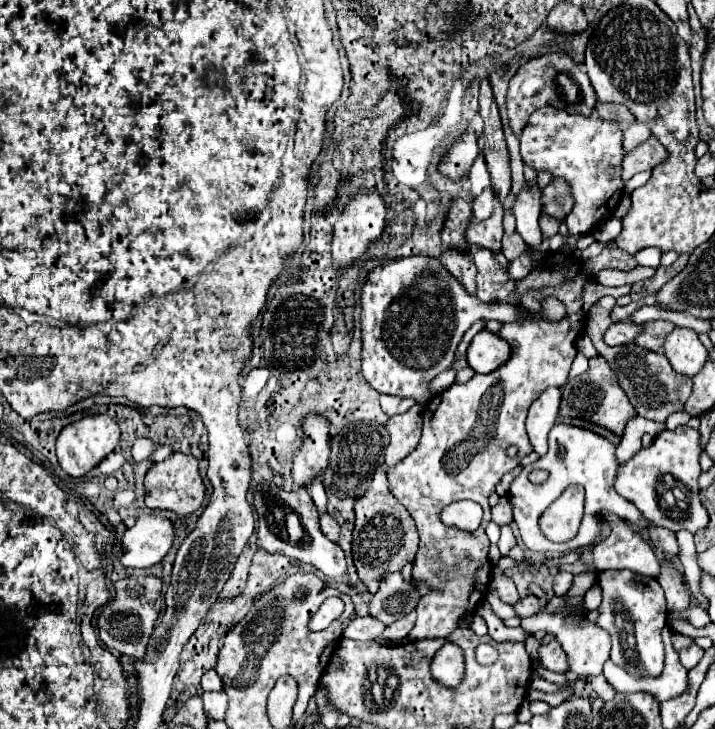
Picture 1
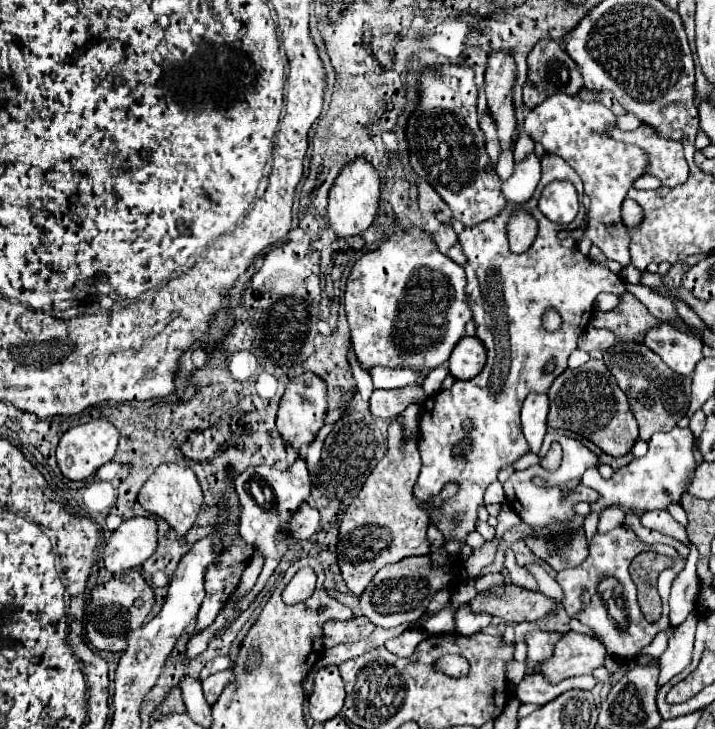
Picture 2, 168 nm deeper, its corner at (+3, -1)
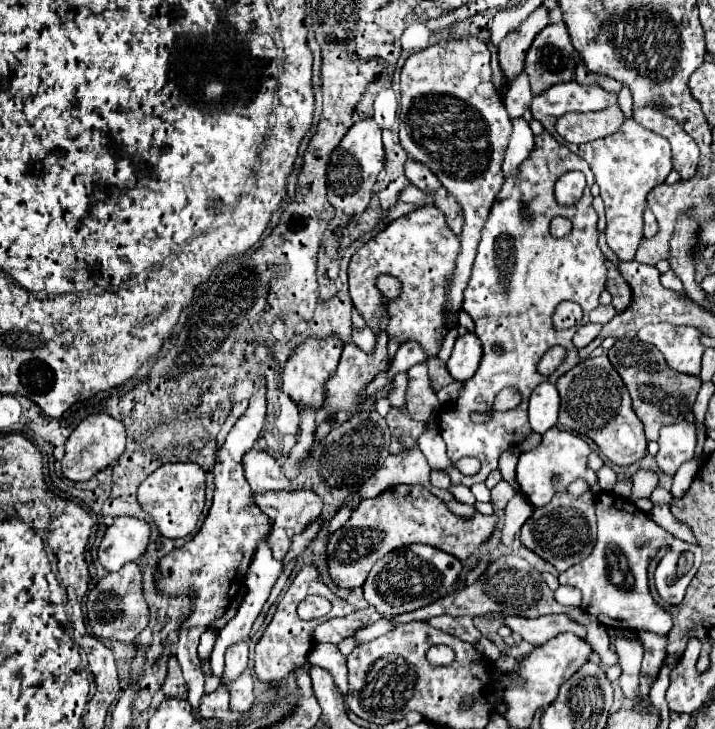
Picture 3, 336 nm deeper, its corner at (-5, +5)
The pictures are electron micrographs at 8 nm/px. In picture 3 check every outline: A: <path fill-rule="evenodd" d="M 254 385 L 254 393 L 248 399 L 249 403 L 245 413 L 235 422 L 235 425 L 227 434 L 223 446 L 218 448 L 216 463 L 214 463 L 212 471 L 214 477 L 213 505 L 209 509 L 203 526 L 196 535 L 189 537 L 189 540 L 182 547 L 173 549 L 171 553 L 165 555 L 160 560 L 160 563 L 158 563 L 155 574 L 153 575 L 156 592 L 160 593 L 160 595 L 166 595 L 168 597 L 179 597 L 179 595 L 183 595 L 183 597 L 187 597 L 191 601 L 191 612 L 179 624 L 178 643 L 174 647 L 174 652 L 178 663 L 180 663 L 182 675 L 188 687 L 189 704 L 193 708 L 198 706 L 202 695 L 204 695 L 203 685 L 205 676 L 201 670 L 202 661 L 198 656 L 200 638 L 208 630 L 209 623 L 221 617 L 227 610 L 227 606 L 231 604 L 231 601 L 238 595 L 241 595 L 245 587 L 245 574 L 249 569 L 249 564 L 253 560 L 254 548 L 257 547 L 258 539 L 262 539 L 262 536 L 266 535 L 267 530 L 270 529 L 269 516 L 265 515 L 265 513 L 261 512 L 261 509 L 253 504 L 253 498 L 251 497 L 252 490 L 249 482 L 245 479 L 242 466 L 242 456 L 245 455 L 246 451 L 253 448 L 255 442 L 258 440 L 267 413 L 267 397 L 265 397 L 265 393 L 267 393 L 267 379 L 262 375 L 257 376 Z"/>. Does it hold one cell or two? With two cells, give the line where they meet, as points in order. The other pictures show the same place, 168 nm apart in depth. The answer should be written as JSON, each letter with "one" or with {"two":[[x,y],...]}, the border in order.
{"A":"one"}

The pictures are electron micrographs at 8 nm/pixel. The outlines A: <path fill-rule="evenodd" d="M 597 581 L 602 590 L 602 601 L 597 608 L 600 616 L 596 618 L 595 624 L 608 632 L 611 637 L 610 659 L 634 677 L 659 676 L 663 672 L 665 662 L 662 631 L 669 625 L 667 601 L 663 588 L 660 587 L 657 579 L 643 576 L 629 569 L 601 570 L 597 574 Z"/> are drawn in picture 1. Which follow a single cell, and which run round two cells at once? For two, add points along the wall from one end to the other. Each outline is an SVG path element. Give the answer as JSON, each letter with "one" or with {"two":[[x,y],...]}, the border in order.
{"A":"one"}

